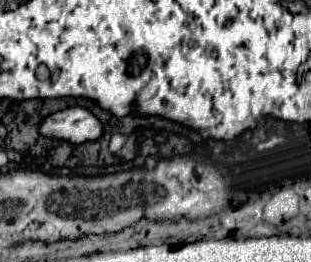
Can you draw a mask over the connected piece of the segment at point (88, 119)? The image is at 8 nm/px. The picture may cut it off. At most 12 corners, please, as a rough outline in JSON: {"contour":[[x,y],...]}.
{"contour":[[80,106],[50,114],[40,134],[72,144],[98,140],[102,126]]}

